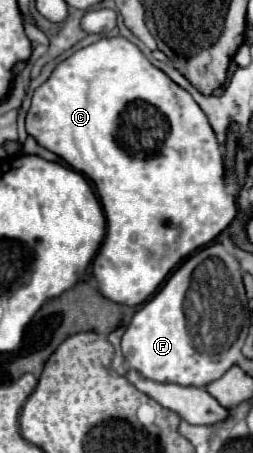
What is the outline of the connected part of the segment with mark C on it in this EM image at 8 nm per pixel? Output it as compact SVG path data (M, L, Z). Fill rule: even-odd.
M123 36L101 38L61 60L51 76L35 90L25 130L37 144L63 158L93 182L107 218L107 234L93 260L93 276L99 292L117 304L143 304L183 258L209 244L237 214L235 196L225 192L223 148L207 116L187 90L155 68Z

